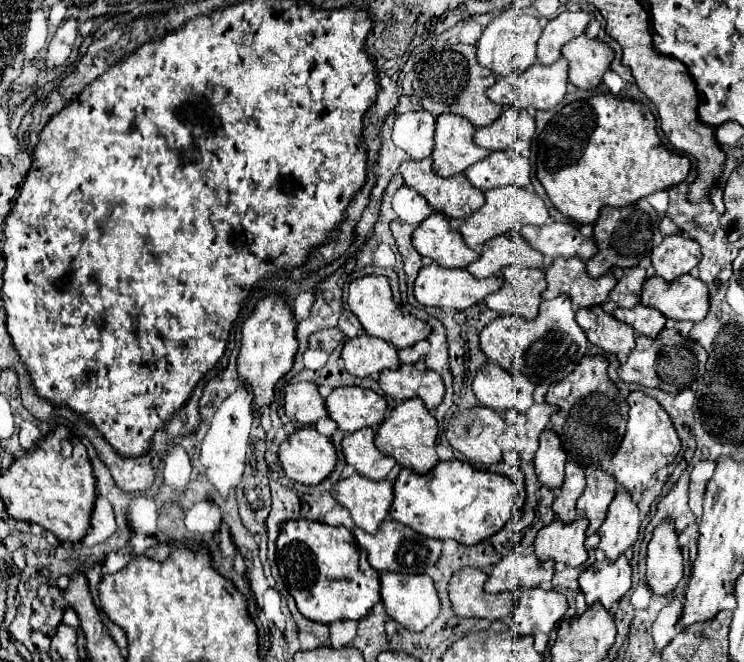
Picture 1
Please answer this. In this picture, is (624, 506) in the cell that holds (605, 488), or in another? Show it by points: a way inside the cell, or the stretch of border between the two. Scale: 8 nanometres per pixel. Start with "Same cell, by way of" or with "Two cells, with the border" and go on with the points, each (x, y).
Two cells, with the border (598, 532), (607, 517), (611, 502), (613, 502), (617, 495), (618, 485)

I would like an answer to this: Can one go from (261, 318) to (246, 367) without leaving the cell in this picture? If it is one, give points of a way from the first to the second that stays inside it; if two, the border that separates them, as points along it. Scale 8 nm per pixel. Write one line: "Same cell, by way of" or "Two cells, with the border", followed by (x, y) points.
Same cell, by way of (249, 342)

